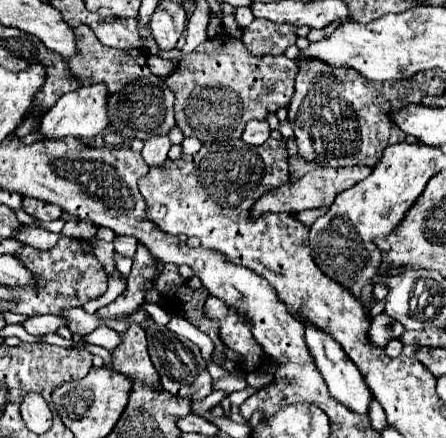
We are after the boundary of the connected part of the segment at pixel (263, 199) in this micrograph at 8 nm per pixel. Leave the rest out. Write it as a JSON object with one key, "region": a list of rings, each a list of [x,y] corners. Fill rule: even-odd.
{"region":[[[295,155],[289,157],[289,181],[277,189],[271,189],[269,193],[263,193],[257,203],[251,209],[251,221],[259,219],[265,213],[299,213],[305,209],[317,209],[317,207],[329,207],[335,201],[335,195],[357,185],[365,177],[371,175],[371,167],[343,167],[343,169],[333,169],[333,167],[323,167],[305,161],[303,157]]]}

